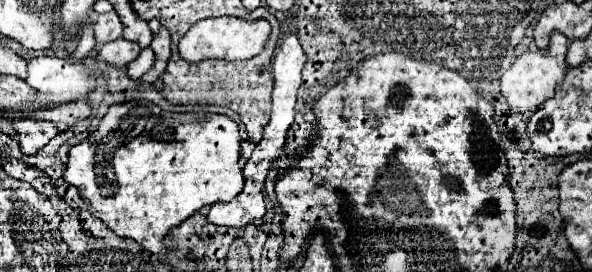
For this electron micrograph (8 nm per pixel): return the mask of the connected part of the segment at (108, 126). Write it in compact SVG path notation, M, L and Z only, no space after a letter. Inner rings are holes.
M135 102L113 104L113 106L109 106L107 114L101 118L97 130L91 132L83 142L71 146L69 160L67 160L65 170L63 170L63 180L67 180L69 184L73 184L79 190L81 198L89 206L89 212L93 216L97 216L99 220L103 220L117 236L121 236L121 238L133 238L145 250L149 250L153 254L163 254L163 238L169 234L171 228L179 226L183 220L187 220L193 212L201 210L203 206L215 204L215 202L229 202L231 198L235 198L243 190L243 174L241 174L241 166L239 166L239 152L241 152L241 146L239 144L241 144L241 138L239 138L237 124L231 118L223 116L223 114L209 114L209 118L199 118L195 122L189 122L187 116L171 116L171 114L165 114L165 112L161 112L151 102L141 102L141 104L135 104Z

